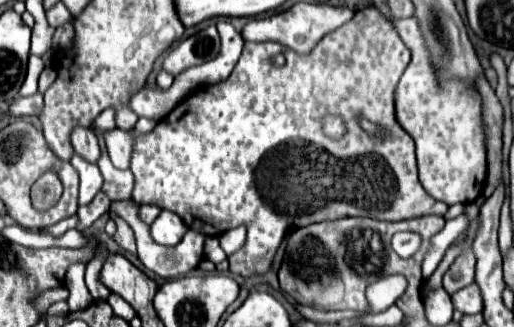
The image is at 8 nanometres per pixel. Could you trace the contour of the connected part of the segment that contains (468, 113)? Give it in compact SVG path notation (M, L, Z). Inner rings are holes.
M414 17L396 19L394 29L412 53L410 65L394 91L394 113L396 121L416 143L420 183L434 199L444 201L446 205L470 203L482 195L486 183L482 99L474 91L464 89L458 79L450 79L444 91L438 89L438 77L434 75L434 67Z

